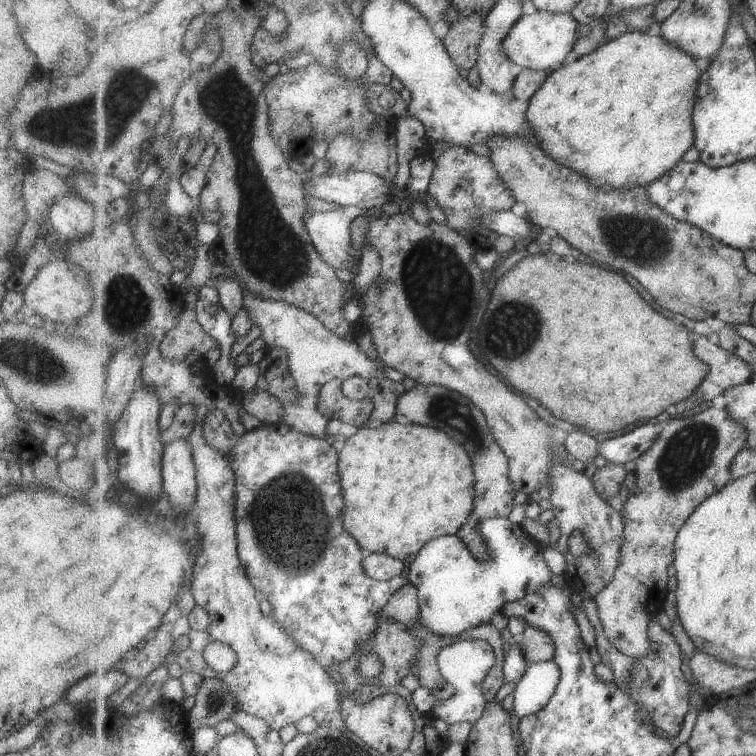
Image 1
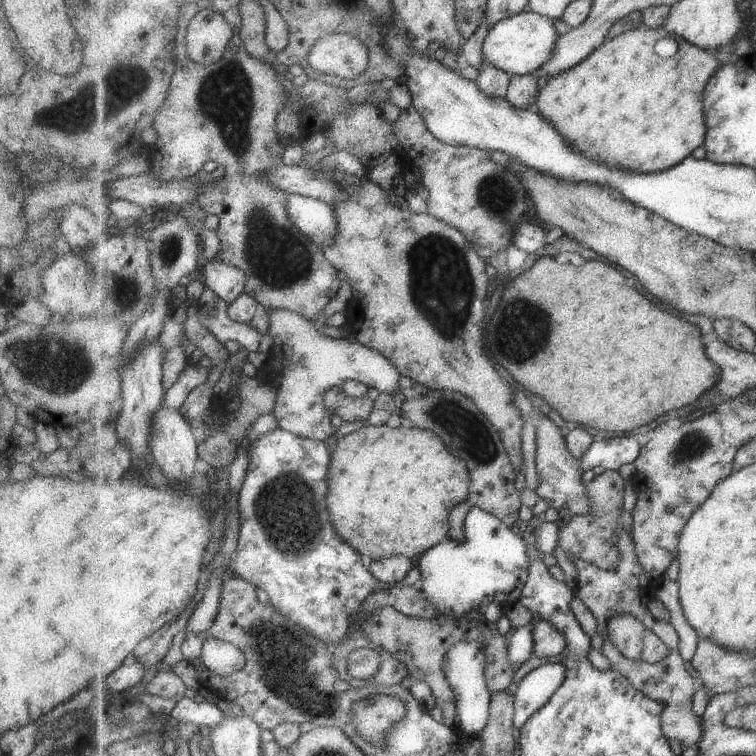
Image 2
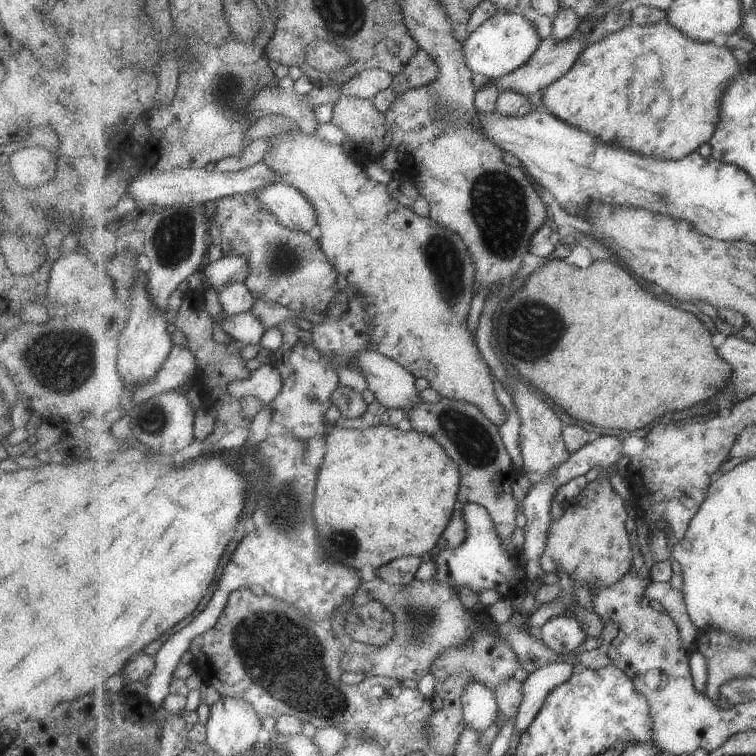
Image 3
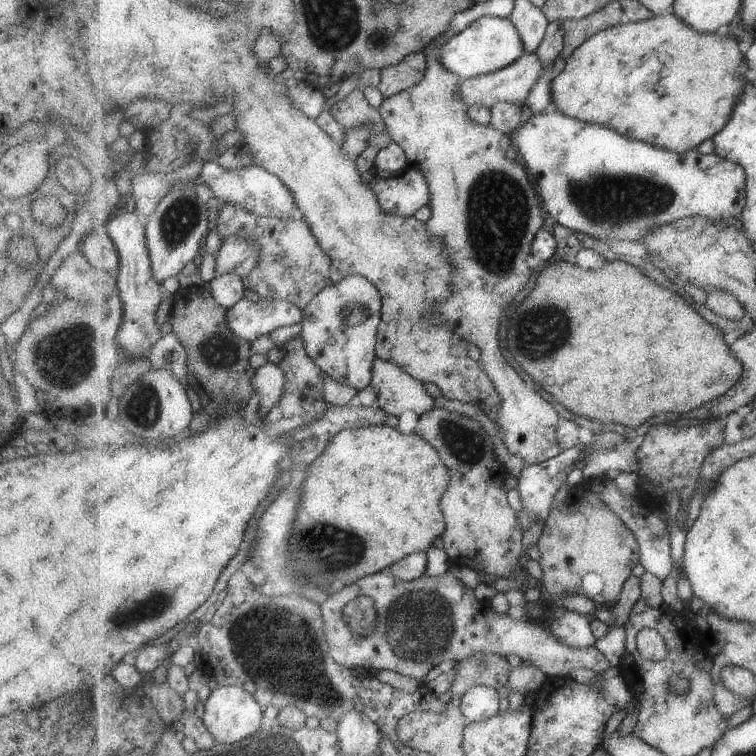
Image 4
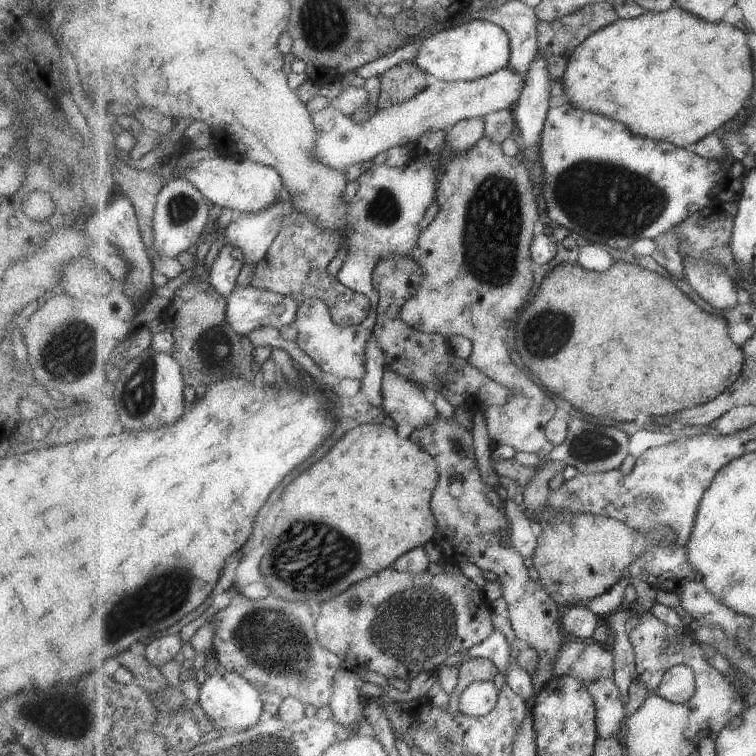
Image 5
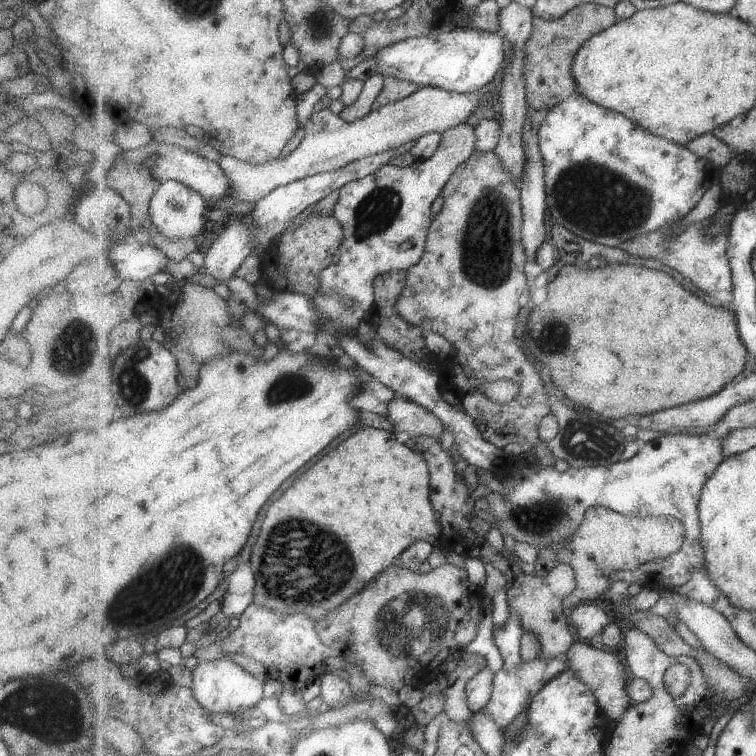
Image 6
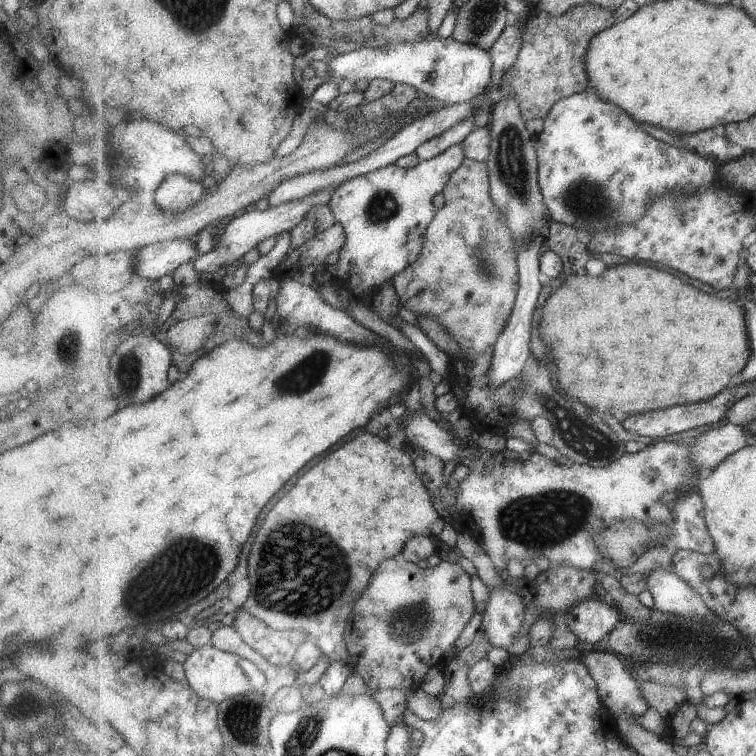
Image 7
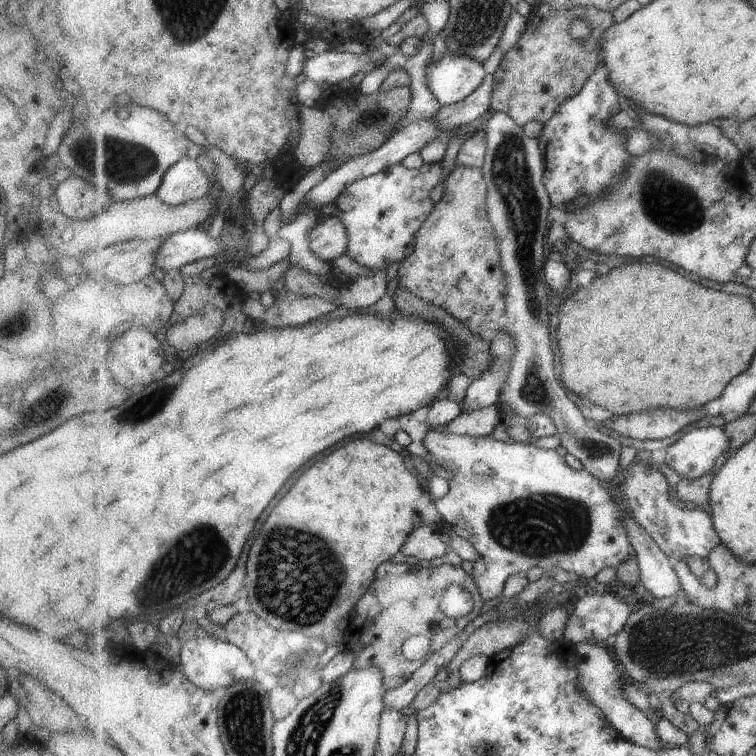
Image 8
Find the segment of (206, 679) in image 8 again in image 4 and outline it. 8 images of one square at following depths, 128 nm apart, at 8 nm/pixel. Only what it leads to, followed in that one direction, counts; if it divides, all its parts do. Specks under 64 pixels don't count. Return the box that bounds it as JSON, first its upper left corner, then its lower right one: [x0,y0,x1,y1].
[202,683,263,744]

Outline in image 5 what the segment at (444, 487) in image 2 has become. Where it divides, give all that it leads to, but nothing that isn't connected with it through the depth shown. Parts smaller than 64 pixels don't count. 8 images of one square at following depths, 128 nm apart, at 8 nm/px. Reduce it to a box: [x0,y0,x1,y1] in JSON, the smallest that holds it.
[261,424,440,606]

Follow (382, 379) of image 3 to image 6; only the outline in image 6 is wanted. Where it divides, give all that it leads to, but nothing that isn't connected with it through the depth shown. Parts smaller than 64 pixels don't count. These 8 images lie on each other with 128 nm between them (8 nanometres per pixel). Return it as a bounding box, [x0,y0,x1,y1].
[387,395,445,439]

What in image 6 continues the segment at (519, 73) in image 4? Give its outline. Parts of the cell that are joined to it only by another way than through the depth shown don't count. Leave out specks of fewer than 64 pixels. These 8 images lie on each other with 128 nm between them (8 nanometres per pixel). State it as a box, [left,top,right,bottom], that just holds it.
[219,84,502,204]

